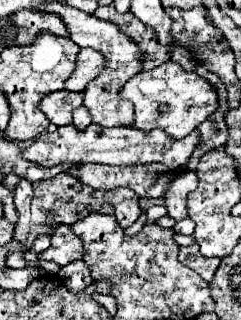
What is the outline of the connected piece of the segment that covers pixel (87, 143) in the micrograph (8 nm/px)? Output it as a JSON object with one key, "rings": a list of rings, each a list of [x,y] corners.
{"rings":[[[91,123],[87,129],[79,131],[75,125],[57,127],[55,133],[45,133],[39,139],[29,145],[29,149],[23,151],[23,157],[41,165],[41,167],[53,167],[63,163],[105,163],[105,165],[137,165],[137,163],[163,163],[171,171],[181,171],[187,165],[187,159],[199,145],[201,133],[195,129],[183,139],[171,139],[167,133],[159,129],[151,131],[139,131],[133,127],[115,127],[115,129],[103,129],[95,123]]]}

